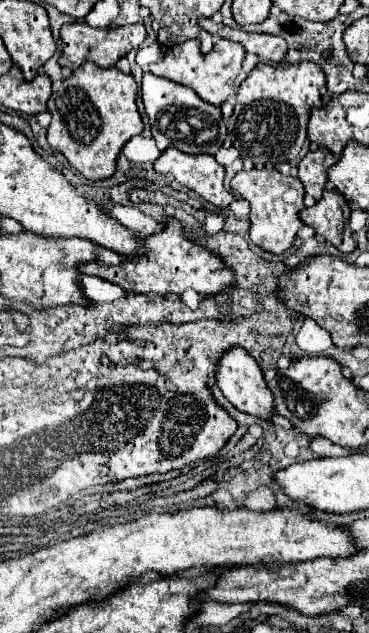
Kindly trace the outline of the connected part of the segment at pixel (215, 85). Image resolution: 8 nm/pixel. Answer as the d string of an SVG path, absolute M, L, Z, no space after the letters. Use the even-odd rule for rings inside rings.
M190 39L190 41L170 47L160 63L150 65L150 73L170 79L170 81L176 81L180 85L186 85L186 87L194 89L196 95L200 99L204 99L206 103L220 107L222 103L228 101L228 97L236 95L236 89L238 89L236 81L242 71L242 61L244 61L246 51L240 43L226 41L226 39L220 39L208 55L202 55L198 47L200 47L200 43L196 39Z

